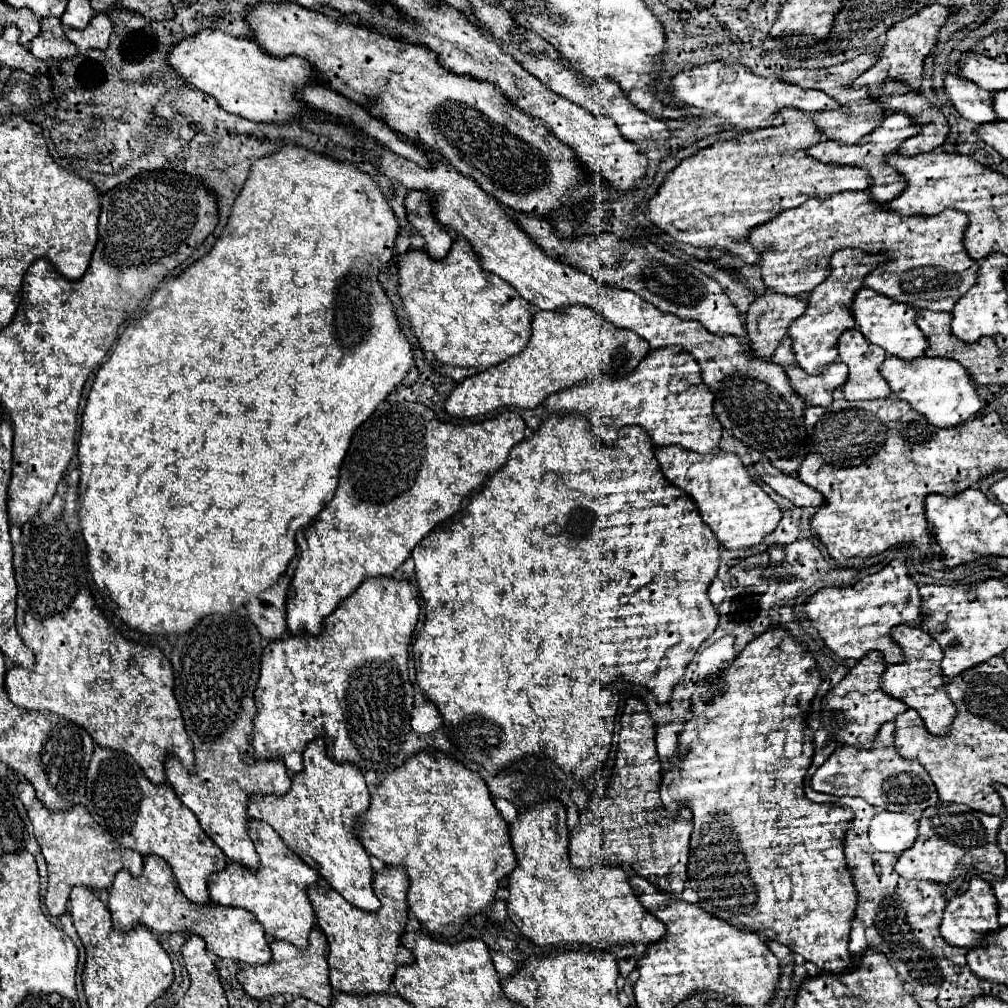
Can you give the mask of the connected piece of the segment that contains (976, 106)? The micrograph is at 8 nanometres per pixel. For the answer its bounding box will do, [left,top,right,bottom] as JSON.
[944,73,998,123]

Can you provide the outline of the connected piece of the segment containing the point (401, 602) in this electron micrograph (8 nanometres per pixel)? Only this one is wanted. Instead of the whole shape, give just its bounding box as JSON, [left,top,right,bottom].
[252,579,418,773]

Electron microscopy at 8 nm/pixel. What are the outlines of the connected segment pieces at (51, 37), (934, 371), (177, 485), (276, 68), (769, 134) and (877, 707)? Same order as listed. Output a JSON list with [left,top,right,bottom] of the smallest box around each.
[[30,19,78,61],[880,357,982,427],[78,147,414,637],[168,31,360,149],[644,109,870,265],[822,651,908,747]]

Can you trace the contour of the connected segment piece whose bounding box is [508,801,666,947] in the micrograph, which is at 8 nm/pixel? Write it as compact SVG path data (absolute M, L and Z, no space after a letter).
M558 801L538 803L518 815L518 821L510 825L512 849L516 853L516 869L508 877L508 917L522 931L522 935L534 945L542 947L566 947L566 945L650 945L662 941L666 927L642 907L634 895L628 875L622 867L602 865L590 871L574 869L568 859L568 829L566 809Z

